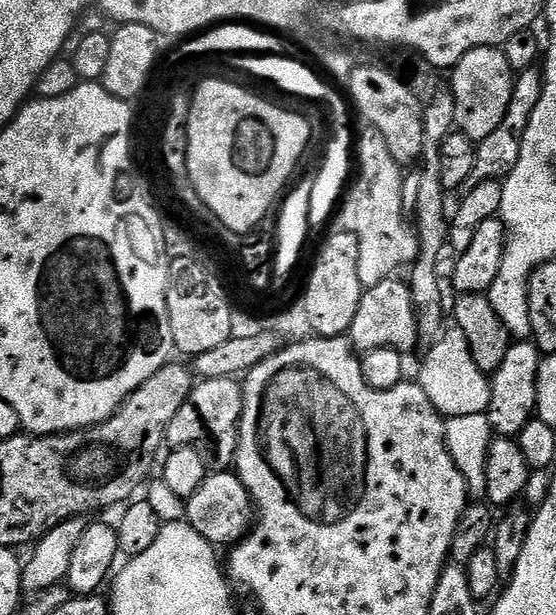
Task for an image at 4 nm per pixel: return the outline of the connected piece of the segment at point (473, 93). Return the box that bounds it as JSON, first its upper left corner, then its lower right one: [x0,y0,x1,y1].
[451,47,515,141]

